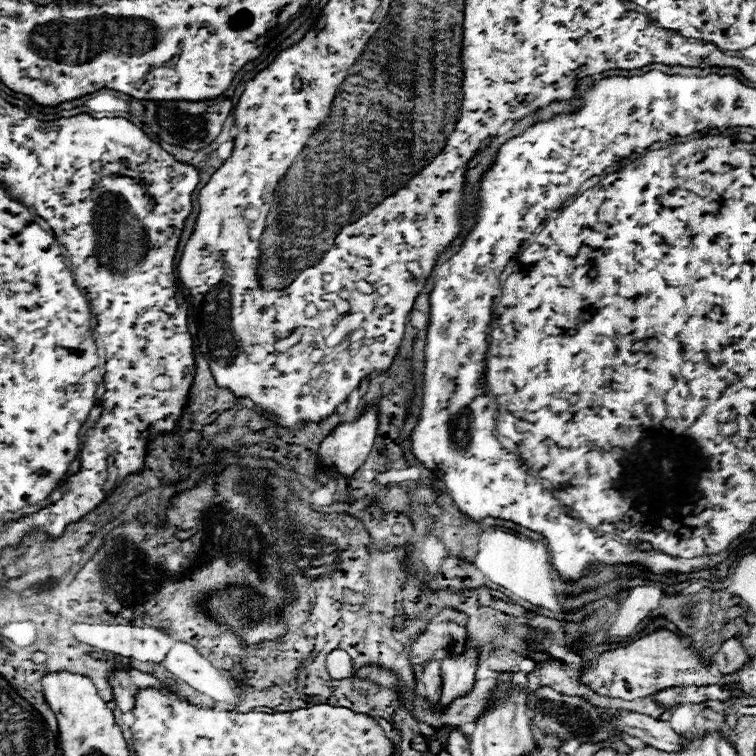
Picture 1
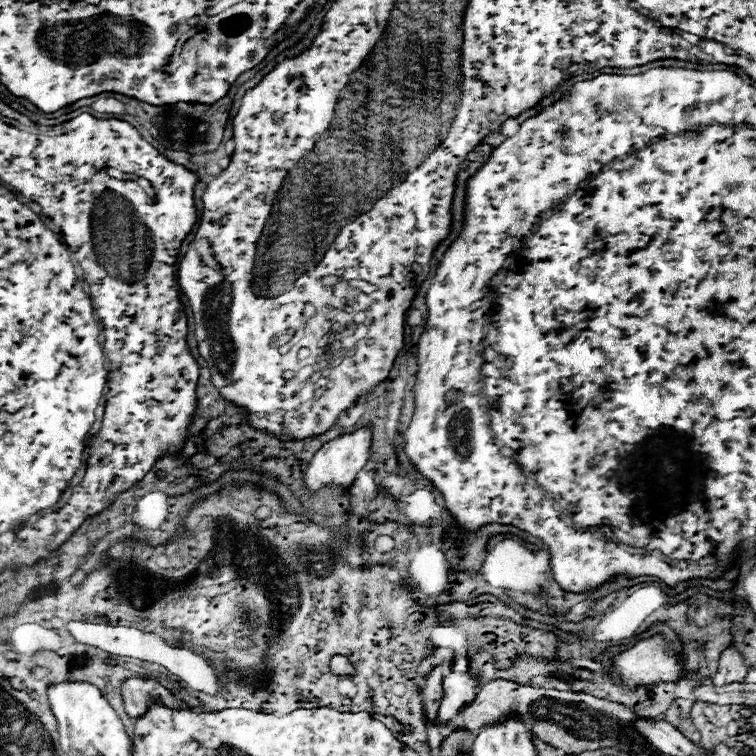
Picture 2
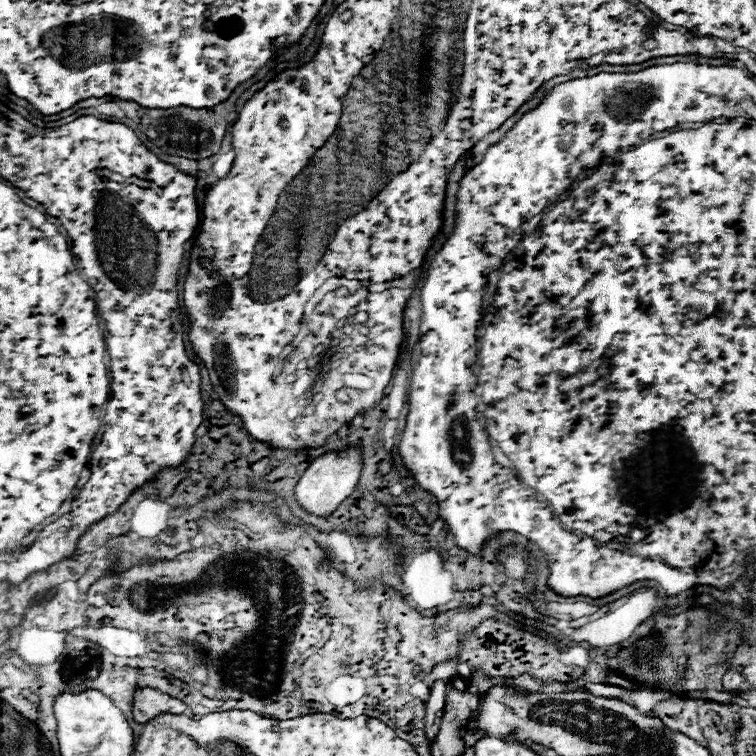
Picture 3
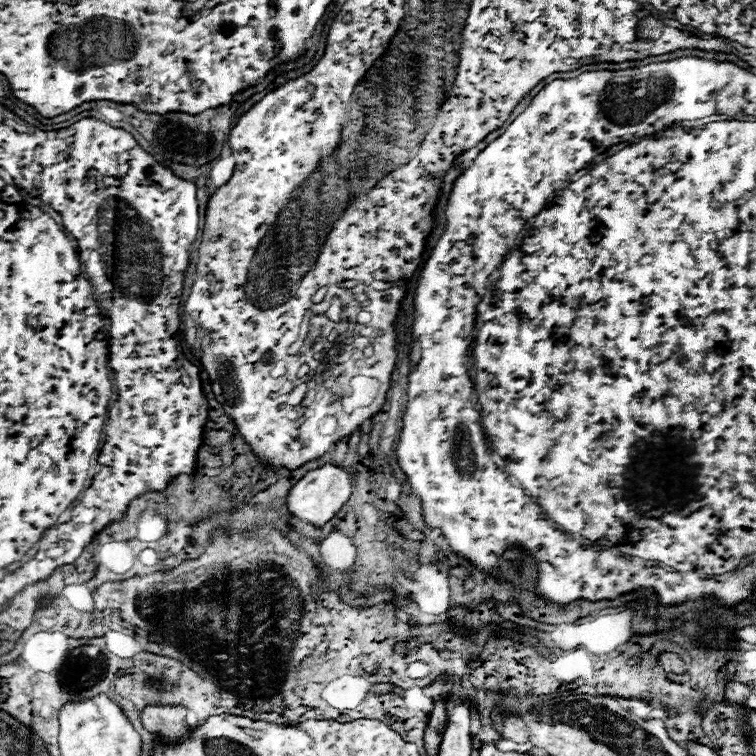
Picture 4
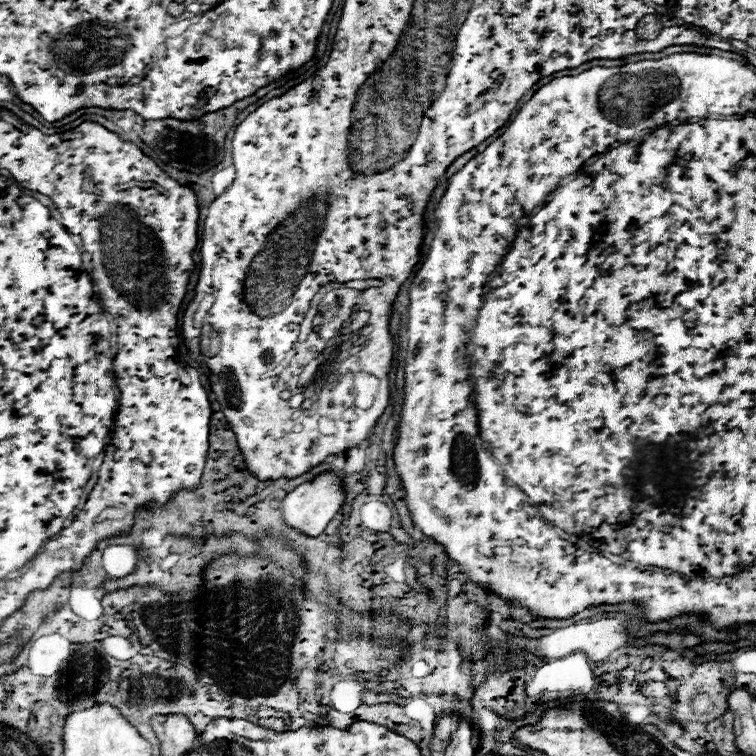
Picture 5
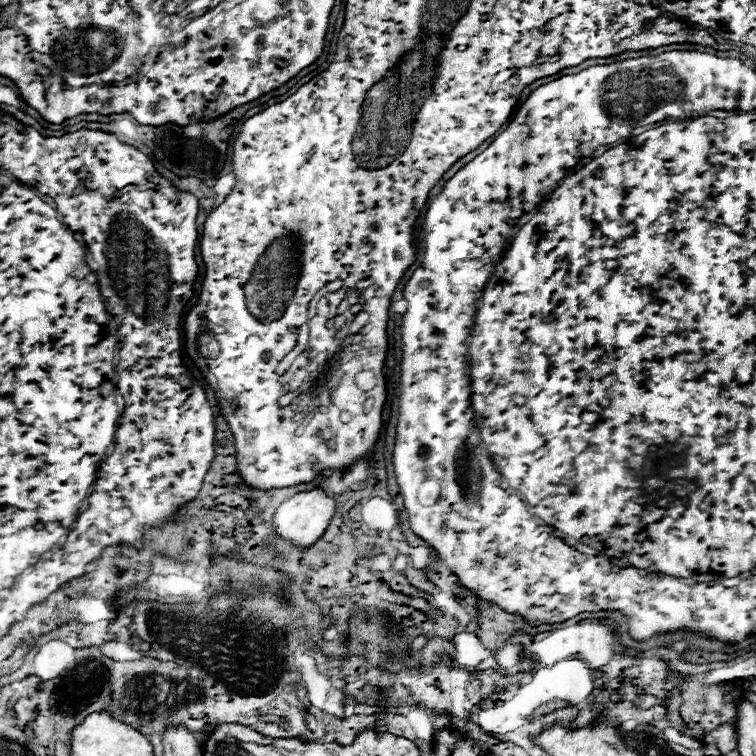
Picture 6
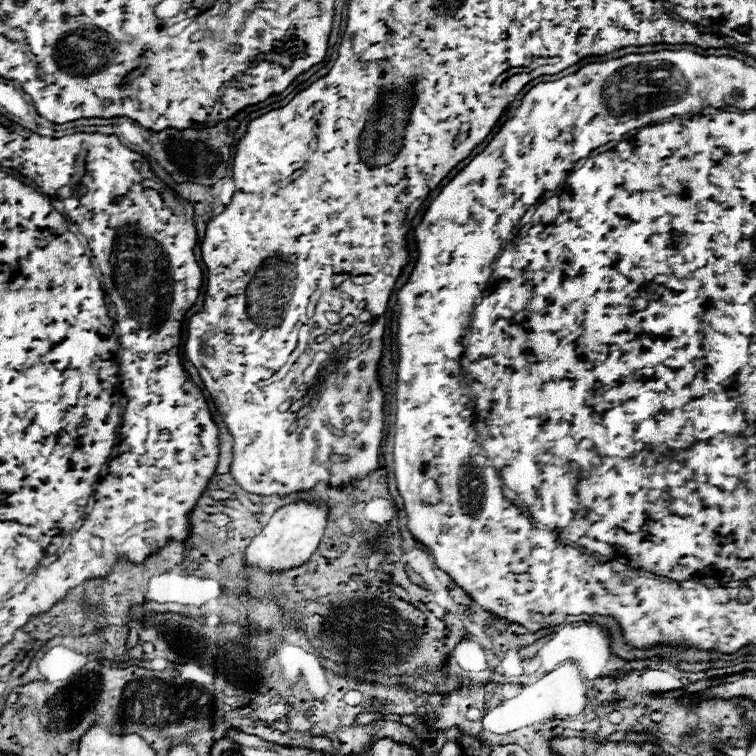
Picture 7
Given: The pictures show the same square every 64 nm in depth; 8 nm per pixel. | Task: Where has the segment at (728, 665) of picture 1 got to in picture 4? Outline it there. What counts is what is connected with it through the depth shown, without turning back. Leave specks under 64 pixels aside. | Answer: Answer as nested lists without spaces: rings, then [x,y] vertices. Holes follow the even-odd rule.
[[[728,682],[726,686],[726,702],[730,706],[738,706],[742,710],[746,710],[744,702],[750,698],[750,688],[740,684],[740,682]]]

